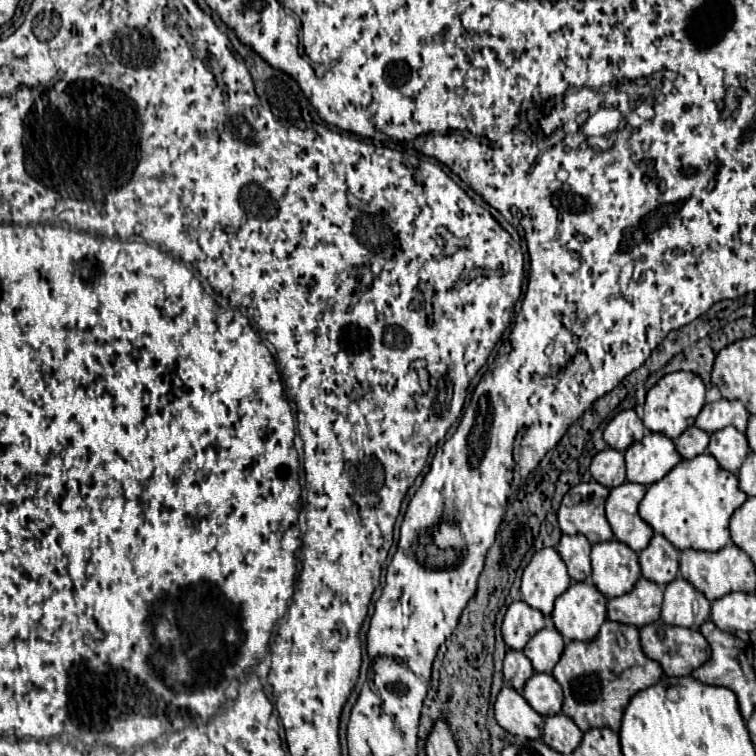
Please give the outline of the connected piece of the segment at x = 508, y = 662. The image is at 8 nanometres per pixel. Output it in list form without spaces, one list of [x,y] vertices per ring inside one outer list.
[[[508,649],[504,659],[504,683],[520,691],[532,675],[534,675],[534,669],[530,659],[522,651]]]

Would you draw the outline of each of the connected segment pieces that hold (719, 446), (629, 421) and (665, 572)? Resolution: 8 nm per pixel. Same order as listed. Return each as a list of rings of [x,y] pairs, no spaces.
[[[726,427],[710,435],[708,451],[716,457],[722,469],[738,473],[740,465],[748,457],[748,441],[744,433],[736,431],[736,427]]]
[[[634,409],[620,411],[604,429],[604,441],[618,451],[626,451],[632,443],[644,437],[644,423]]]
[[[654,535],[640,553],[640,571],[646,579],[658,583],[658,585],[668,585],[678,577],[678,561],[680,561],[680,551],[672,547],[672,543],[664,535]]]

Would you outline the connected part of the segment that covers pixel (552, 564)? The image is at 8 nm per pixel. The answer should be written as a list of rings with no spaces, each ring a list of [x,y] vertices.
[[[552,547],[536,551],[522,573],[524,601],[548,617],[556,597],[562,595],[568,587],[570,577],[558,551]]]

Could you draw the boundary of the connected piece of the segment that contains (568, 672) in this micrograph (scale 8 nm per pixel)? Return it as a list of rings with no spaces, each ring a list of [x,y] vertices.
[[[606,619],[592,641],[570,641],[564,647],[552,675],[564,689],[562,713],[568,715],[580,731],[588,731],[592,727],[610,727],[612,731],[618,731],[628,701],[640,689],[658,683],[662,667],[644,655],[638,627]]]

